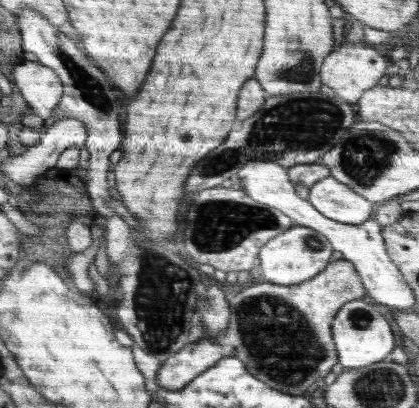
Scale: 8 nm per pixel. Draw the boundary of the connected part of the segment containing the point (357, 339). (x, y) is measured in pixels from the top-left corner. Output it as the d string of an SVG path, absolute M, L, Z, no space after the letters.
M357 299L342 306L332 326L338 344L339 364L345 368L361 368L388 359L395 348L395 336L385 314L370 300Z

